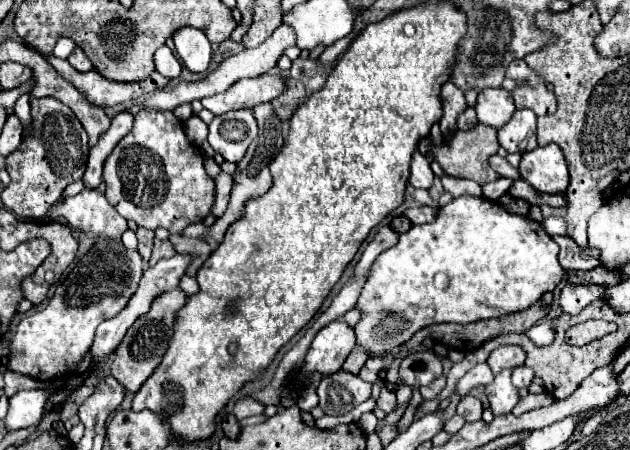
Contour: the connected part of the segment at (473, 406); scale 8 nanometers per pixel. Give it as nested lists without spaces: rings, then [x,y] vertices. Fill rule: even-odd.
[[[464,396],[456,406],[456,414],[462,416],[466,422],[476,422],[482,418],[482,404],[474,396]]]

